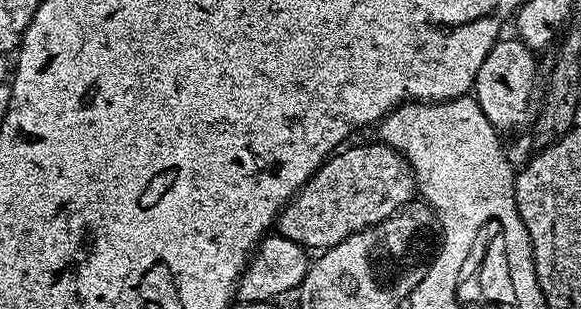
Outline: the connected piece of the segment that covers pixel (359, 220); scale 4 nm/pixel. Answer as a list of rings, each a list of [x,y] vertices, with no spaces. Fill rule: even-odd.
[[[348,144],[332,153],[279,212],[278,236],[293,239],[293,243],[308,251],[332,249],[355,233],[382,226],[393,214],[411,204],[417,193],[411,165],[399,150],[374,144]]]

